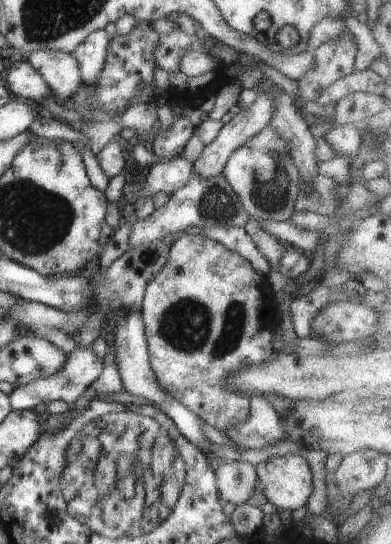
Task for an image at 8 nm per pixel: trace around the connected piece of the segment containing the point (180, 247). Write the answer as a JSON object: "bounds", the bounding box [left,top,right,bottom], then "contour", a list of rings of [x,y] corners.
{"bounds":[141,233,276,432],"contour":[[[180,233],[171,244],[168,260],[148,283],[141,304],[150,364],[158,382],[202,421],[225,432],[241,423],[250,412],[250,397],[232,391],[225,382],[248,365],[272,357],[272,337],[276,325],[275,292],[268,278],[260,274],[237,252],[228,250],[206,235]]]}

